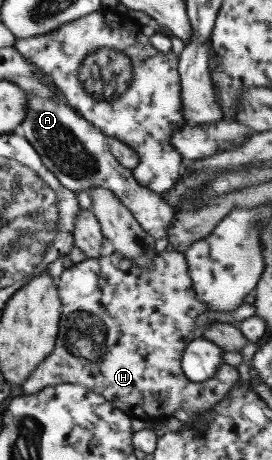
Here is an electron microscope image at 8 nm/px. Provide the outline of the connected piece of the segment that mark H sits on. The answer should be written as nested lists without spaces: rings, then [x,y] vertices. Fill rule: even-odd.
[[[108,250],[108,252],[100,258],[84,259],[81,262],[74,263],[67,269],[64,269],[60,273],[60,277],[58,278],[58,280],[56,280],[56,284],[55,284],[55,286],[57,287],[58,298],[60,298],[60,302],[62,304],[62,308],[61,308],[61,316],[58,321],[57,337],[56,337],[52,352],[50,352],[50,354],[48,354],[48,356],[46,356],[46,358],[44,358],[44,360],[42,360],[42,362],[40,362],[40,364],[38,364],[38,366],[36,366],[36,368],[34,368],[34,370],[32,370],[32,372],[30,372],[30,376],[28,378],[26,378],[26,380],[24,380],[24,382],[22,382],[22,384],[20,385],[20,388],[23,390],[22,394],[36,394],[36,392],[38,392],[39,390],[42,390],[42,388],[44,388],[45,386],[78,384],[80,386],[85,386],[88,390],[94,391],[96,394],[99,394],[100,396],[102,396],[102,398],[105,398],[106,402],[110,403],[110,406],[114,406],[116,409],[121,410],[130,419],[131,418],[142,418],[146,421],[149,420],[149,421],[156,421],[156,422],[162,421],[166,417],[173,416],[174,412],[176,412],[176,410],[178,410],[178,408],[182,408],[182,410],[184,410],[184,412],[186,412],[186,414],[188,414],[188,415],[202,414],[202,412],[204,412],[204,410],[210,410],[210,408],[214,408],[214,404],[216,404],[217,402],[220,402],[220,400],[222,400],[222,398],[224,398],[224,396],[226,396],[226,393],[229,392],[230,388],[232,388],[232,386],[237,382],[237,380],[238,380],[237,369],[236,369],[236,367],[228,365],[223,362],[223,364],[221,364],[218,367],[218,370],[216,370],[216,372],[214,373],[214,378],[212,378],[211,380],[206,380],[206,381],[202,381],[202,382],[190,382],[190,380],[188,380],[188,378],[186,378],[186,376],[184,376],[182,369],[181,369],[182,353],[185,349],[187,342],[190,342],[191,340],[196,339],[196,336],[194,336],[194,330],[196,330],[196,328],[202,328],[202,326],[196,326],[196,324],[194,324],[194,320],[196,320],[196,317],[200,316],[200,314],[202,314],[202,312],[207,311],[206,305],[202,304],[202,301],[198,301],[198,298],[196,298],[196,293],[194,293],[194,289],[192,289],[191,279],[188,274],[188,265],[186,265],[186,261],[184,260],[182,253],[179,253],[178,251],[174,251],[174,250],[160,251],[159,253],[156,254],[156,256],[154,256],[154,258],[152,258],[152,265],[154,265],[154,268],[152,268],[151,272],[148,272],[148,270],[146,270],[146,271],[140,270],[140,268],[138,268],[138,266],[136,266],[136,264],[132,264],[132,262],[130,262],[129,260],[126,260],[126,258],[122,258],[122,256],[120,256],[120,254],[118,254],[118,252],[112,252],[112,251]]]

